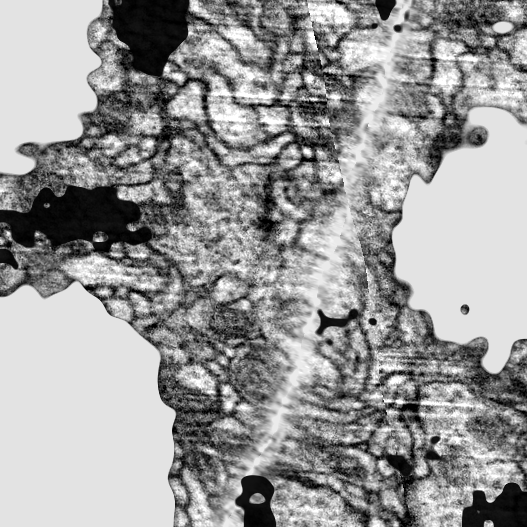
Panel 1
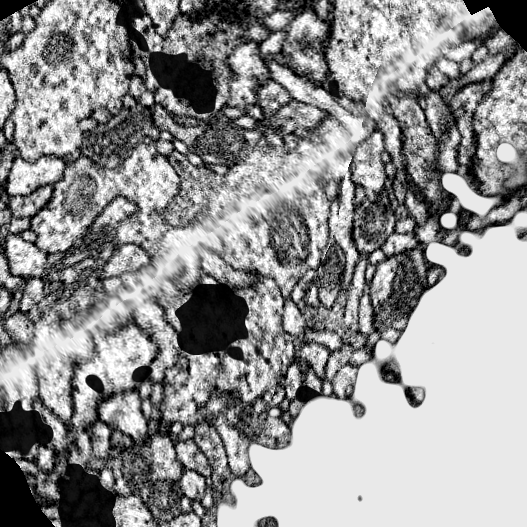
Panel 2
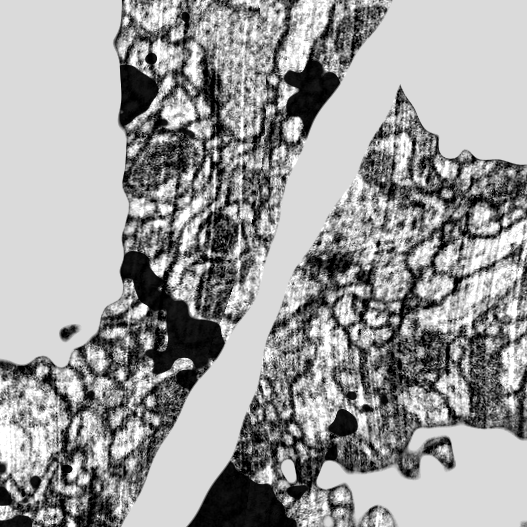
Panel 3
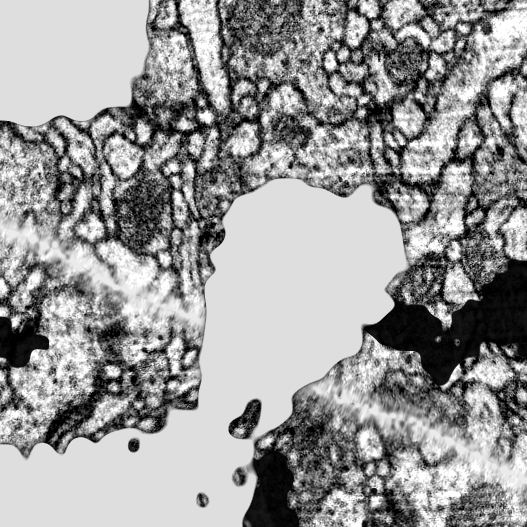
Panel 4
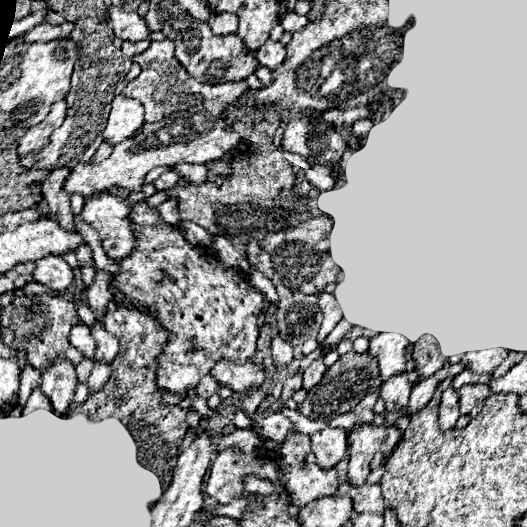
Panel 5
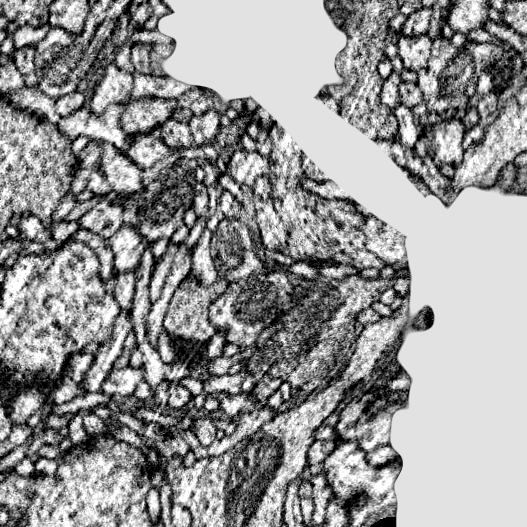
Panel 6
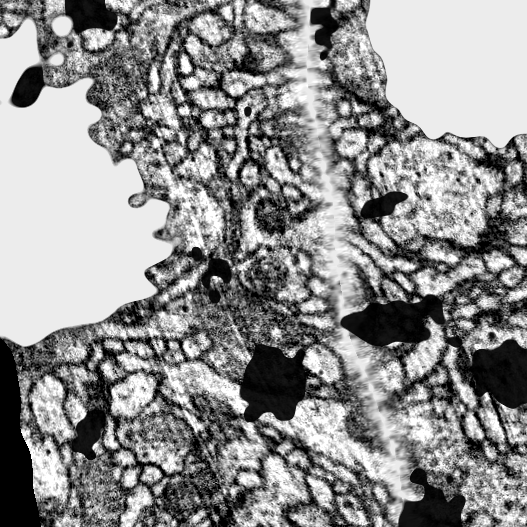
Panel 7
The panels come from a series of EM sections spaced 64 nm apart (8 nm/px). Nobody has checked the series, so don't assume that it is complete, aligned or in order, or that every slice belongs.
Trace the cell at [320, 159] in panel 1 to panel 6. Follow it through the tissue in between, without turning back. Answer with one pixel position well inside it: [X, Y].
[367, 317]

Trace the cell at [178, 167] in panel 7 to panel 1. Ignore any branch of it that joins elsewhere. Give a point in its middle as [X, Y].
[142, 252]

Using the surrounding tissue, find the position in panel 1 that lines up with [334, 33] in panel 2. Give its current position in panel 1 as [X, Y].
[486, 398]

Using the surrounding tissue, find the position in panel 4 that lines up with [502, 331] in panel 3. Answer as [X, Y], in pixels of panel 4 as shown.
[491, 217]

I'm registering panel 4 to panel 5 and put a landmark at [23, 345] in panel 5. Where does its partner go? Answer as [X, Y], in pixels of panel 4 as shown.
[400, 35]

